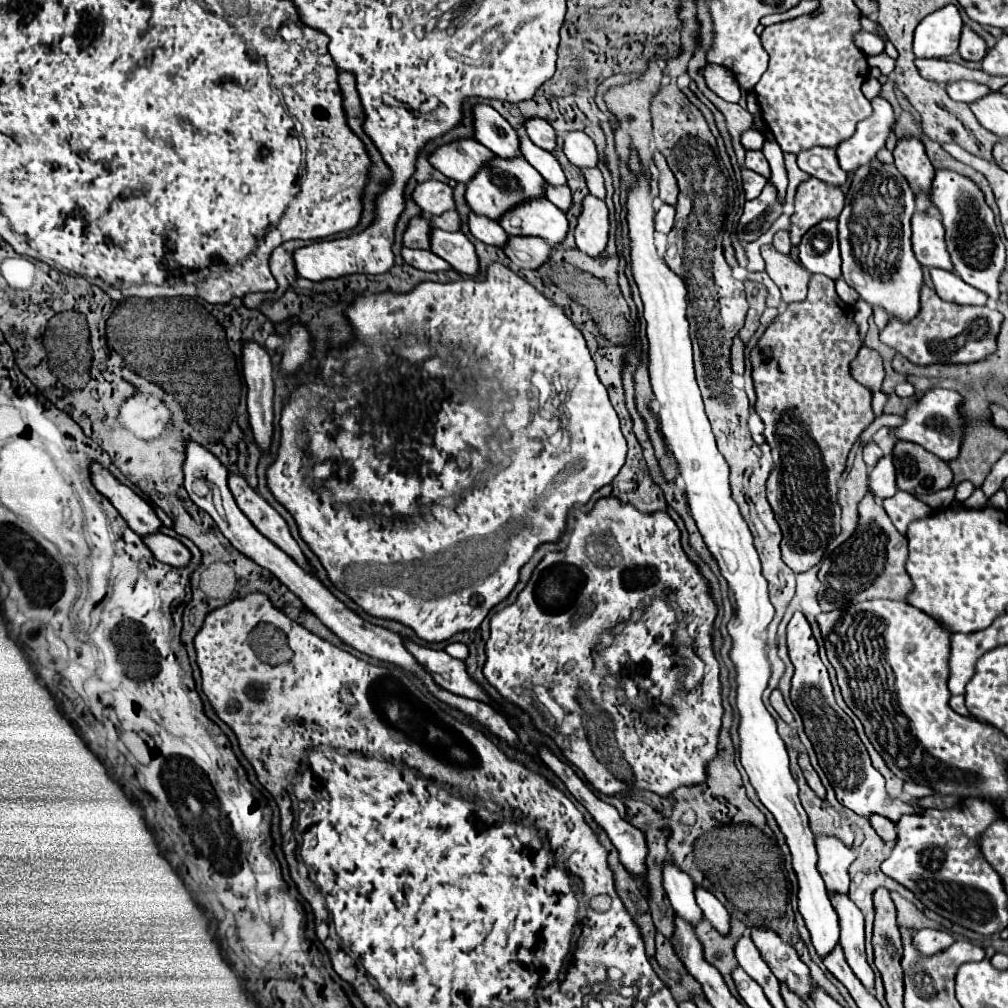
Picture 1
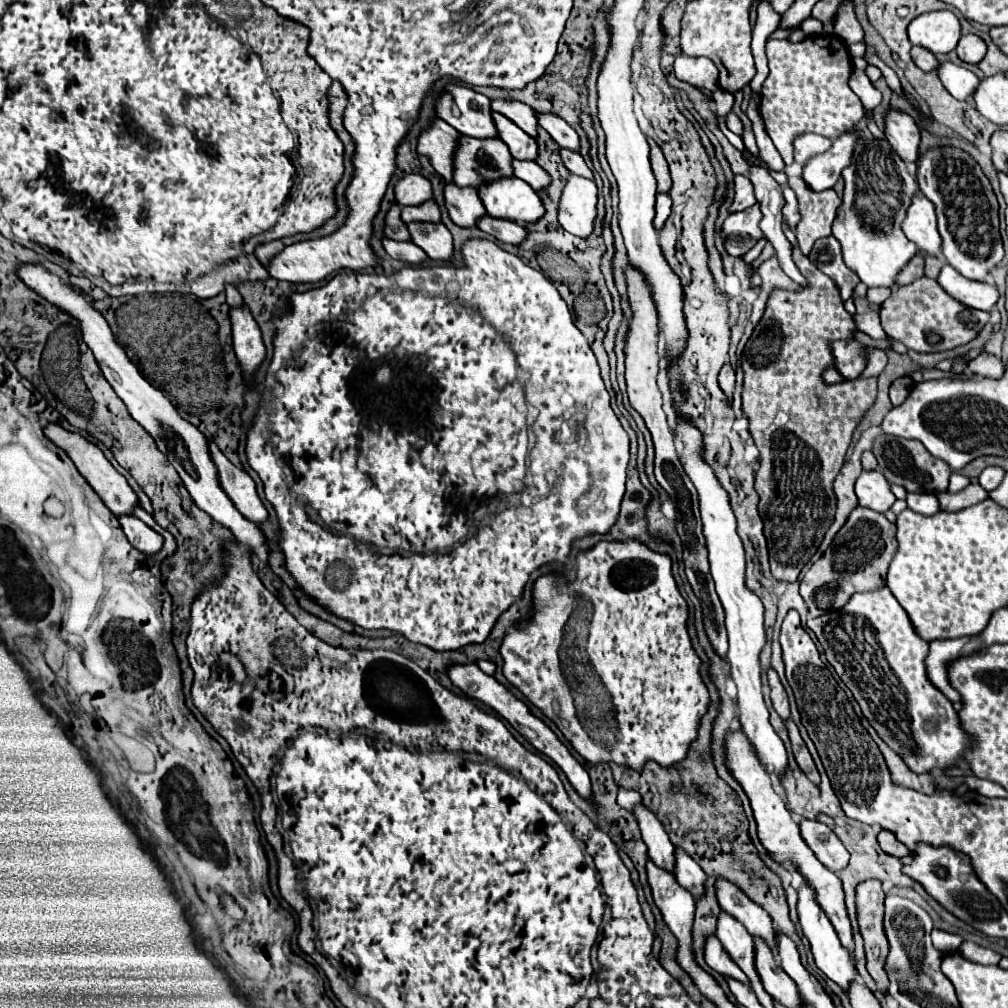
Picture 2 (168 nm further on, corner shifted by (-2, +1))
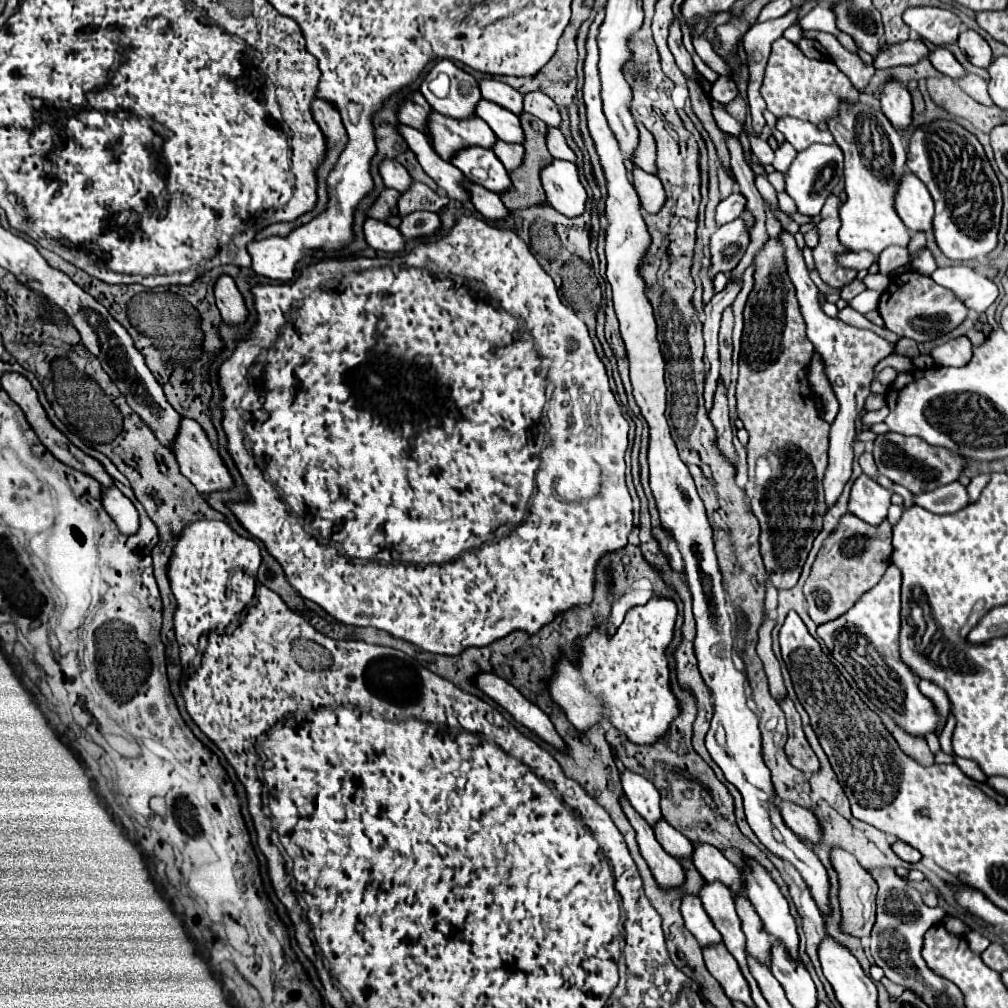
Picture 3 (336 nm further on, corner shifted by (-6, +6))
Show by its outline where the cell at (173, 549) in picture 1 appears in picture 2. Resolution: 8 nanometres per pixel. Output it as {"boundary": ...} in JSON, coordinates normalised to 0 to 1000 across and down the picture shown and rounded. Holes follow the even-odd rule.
{"boundary":[[[124,511],[118,513],[118,519],[130,541],[134,541],[134,545],[138,545],[140,549],[154,551],[162,545],[162,533],[156,527],[152,527],[148,521],[144,521],[140,515],[132,511]]]}

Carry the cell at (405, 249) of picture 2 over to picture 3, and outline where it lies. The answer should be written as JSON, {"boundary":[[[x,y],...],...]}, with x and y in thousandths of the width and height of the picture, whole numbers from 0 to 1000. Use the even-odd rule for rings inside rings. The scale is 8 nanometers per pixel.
{"boundary":[[[370,216],[362,218],[360,232],[368,246],[380,248],[380,250],[396,250],[400,248],[400,242],[402,242],[400,234],[396,232],[392,224],[378,218],[370,218]]]}

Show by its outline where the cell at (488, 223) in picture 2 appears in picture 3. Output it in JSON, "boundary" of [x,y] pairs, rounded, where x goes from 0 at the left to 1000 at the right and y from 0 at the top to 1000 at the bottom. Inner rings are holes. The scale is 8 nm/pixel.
{"boundary":[[[459,181],[459,187],[465,190],[467,202],[471,204],[471,208],[477,210],[483,218],[497,218],[505,214],[505,208],[497,202],[495,192],[481,188],[479,185],[469,183],[469,181]]]}

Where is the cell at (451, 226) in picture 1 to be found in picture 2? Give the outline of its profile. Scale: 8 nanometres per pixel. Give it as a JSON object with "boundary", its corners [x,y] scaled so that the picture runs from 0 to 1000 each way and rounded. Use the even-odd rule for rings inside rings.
{"boundary":[[[428,197],[420,203],[414,205],[400,205],[398,207],[398,215],[402,221],[410,221],[410,219],[426,219],[426,221],[436,221],[438,219],[438,207],[436,203]]]}

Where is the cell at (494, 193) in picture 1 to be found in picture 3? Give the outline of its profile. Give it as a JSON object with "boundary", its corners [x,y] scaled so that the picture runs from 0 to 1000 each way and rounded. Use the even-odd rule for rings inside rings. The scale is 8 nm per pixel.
{"boundary":[[[430,111],[424,117],[424,131],[432,151],[439,159],[445,159],[447,153],[451,153],[451,149],[457,149],[459,145],[487,147],[487,141],[491,141],[489,129],[473,115],[453,119],[453,117],[443,117],[436,111]]]}

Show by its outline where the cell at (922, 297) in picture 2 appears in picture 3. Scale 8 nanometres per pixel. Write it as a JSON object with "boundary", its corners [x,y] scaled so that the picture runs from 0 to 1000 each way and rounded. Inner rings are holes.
{"boundary":[[[904,268],[884,276],[884,282],[876,290],[870,308],[878,317],[878,325],[908,339],[922,339],[943,329],[959,315],[961,310],[959,304],[955,304],[955,300],[947,292],[943,292],[943,288],[928,282],[924,274]]]}

